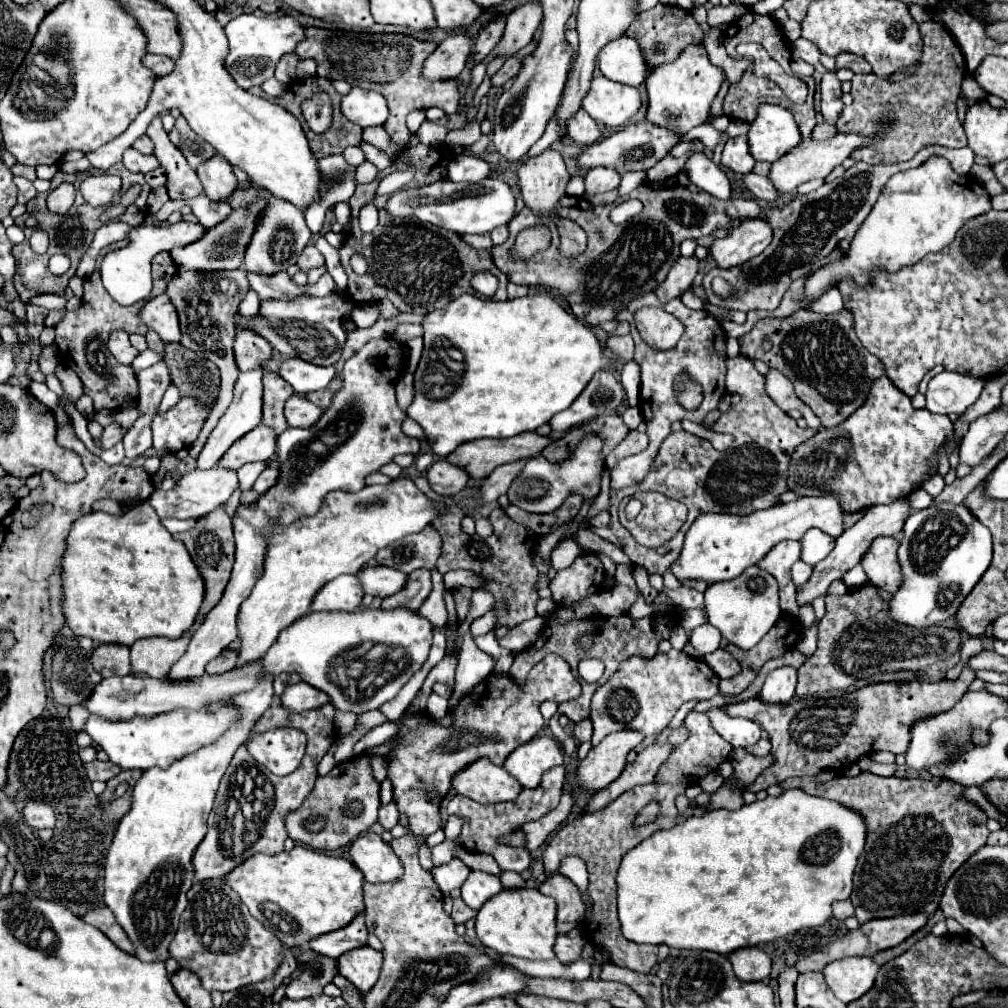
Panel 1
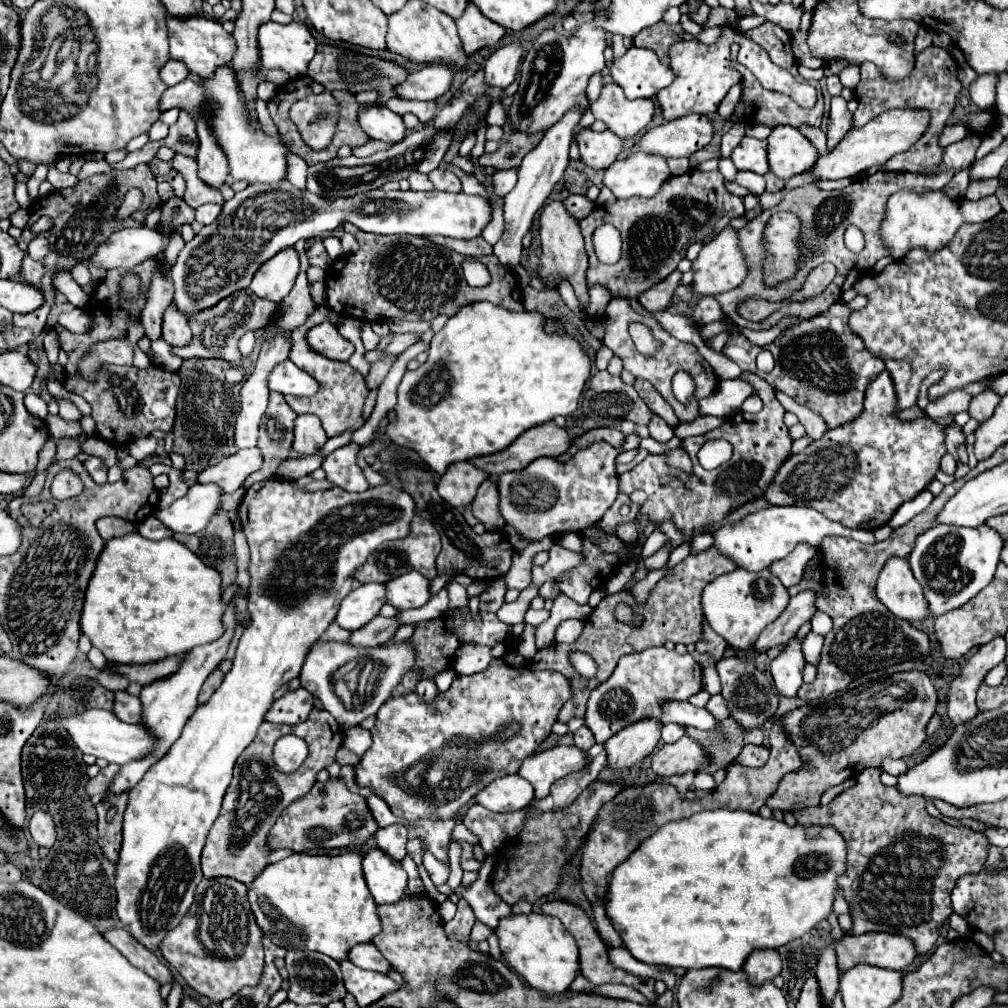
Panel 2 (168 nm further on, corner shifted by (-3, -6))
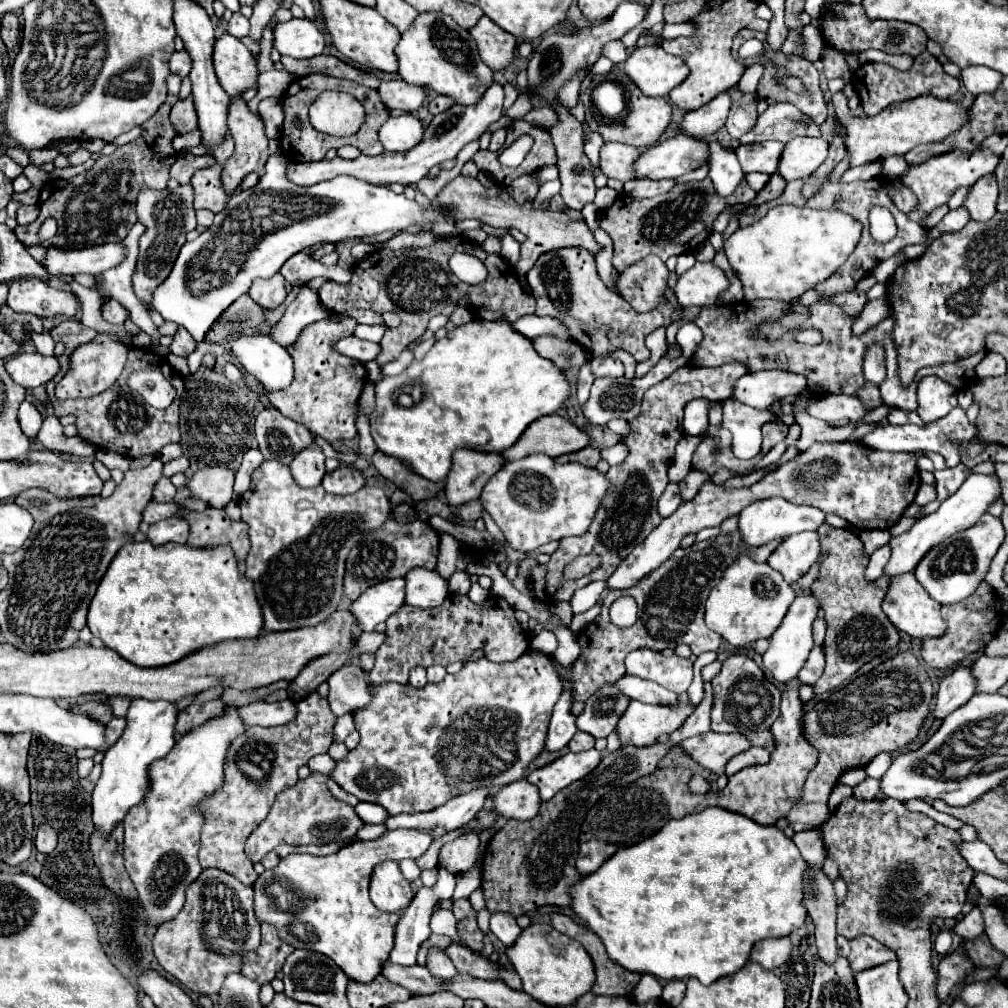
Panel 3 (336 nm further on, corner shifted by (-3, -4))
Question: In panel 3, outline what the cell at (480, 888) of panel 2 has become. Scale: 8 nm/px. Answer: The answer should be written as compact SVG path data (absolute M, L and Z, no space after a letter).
M496 911L496 913L490 913L490 931L508 947L512 945L512 941L516 941L522 929L518 927L516 919L510 917L510 913Z

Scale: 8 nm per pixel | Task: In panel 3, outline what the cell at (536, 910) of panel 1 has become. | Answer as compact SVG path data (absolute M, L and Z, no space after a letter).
M530 923L520 937L506 947L506 957L520 975L524 991L544 1005L572 1005L580 995L588 993L594 983L594 965L586 949L572 937L556 931L552 925Z

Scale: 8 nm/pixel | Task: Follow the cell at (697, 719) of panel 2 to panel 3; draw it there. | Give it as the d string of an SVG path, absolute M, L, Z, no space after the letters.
M624 675L616 685L620 687L620 691L624 695L628 695L630 699L642 701L642 703L664 705L664 707L672 707L672 709L676 709L676 705L680 705L676 693L664 689L662 685L658 685L654 681L644 681L644 679L638 679L638 677Z

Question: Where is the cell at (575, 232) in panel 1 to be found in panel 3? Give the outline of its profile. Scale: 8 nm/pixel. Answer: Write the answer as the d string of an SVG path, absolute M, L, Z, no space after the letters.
M566 247L540 255L534 267L528 271L526 281L532 287L538 303L536 315L552 315L564 321L574 341L590 351L594 357L602 357L616 347L632 353L636 361L644 361L650 357L650 351L644 345L644 337L664 323L662 313L656 309L648 313L636 313L632 305L628 305L628 301L604 287L596 273L594 257L586 249Z

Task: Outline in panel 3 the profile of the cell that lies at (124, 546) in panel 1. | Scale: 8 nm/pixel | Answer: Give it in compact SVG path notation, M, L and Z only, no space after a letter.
M130 541L112 559L112 565L100 579L96 595L88 609L88 627L94 637L116 651L126 661L140 667L160 667L222 639L258 637L262 631L262 613L252 583L238 575L236 559L230 547L194 549L188 545L152 545L150 541Z

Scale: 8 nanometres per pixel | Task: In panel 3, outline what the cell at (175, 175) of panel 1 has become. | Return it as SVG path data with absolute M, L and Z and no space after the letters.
M212 165L206 169L198 169L192 175L190 185L194 187L194 209L210 209L214 213L224 209L228 195L224 195L220 173L222 173L222 167Z

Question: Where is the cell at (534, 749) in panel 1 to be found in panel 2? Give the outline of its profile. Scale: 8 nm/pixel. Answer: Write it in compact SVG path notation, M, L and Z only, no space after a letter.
M552 747L538 755L528 757L518 775L530 781L536 789L536 799L544 799L550 793L554 781L566 777L568 773L582 771L586 767L586 753L578 747Z

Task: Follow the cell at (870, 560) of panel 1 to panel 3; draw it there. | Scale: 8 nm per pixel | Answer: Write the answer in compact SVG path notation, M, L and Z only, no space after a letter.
M904 573L904 577L896 577L896 581L890 581L888 593L882 601L882 609L888 615L888 619L910 637L940 637L946 629L946 623L940 617L940 605L928 597L928 591L916 581L914 573Z

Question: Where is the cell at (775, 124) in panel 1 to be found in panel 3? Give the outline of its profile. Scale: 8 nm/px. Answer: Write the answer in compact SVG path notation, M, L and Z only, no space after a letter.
M794 137L784 147L778 173L786 181L810 177L822 165L826 155L828 155L828 141L824 141L822 137L820 139Z

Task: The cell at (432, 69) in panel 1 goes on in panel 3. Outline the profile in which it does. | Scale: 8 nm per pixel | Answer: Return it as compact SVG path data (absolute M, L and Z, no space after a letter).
M404 79L382 81L382 85L378 87L378 93L380 93L380 99L386 107L408 111L408 113L420 109L424 99L426 99L424 87L408 85Z

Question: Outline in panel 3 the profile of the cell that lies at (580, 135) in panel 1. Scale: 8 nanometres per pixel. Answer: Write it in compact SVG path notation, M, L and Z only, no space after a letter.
M604 143L600 149L600 165L598 171L606 177L618 179L618 181L630 181L634 177L634 161L640 155L640 151L632 145L620 145L620 143Z

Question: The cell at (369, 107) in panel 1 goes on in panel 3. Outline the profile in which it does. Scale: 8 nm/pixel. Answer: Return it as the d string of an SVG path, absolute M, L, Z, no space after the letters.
M398 115L398 117L388 117L388 121L378 129L380 143L384 145L386 151L396 151L404 153L412 149L412 145L420 143L422 139L422 123L414 115Z

